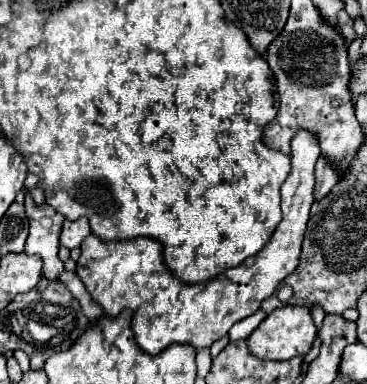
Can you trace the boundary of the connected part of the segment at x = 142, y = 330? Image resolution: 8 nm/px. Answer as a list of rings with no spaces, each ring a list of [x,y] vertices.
[[[302,130],[292,138],[292,172],[280,188],[282,222],[256,256],[246,258],[240,266],[218,274],[214,280],[194,286],[174,280],[164,266],[162,246],[152,238],[104,242],[92,234],[80,246],[82,254],[76,262],[76,274],[108,318],[120,316],[122,310],[132,310],[134,338],[144,352],[158,354],[170,344],[190,344],[196,352],[210,348],[216,340],[224,338],[236,322],[254,314],[262,300],[276,290],[278,282],[298,266],[300,246],[314,202],[314,162],[318,156],[320,148],[314,134]]]

